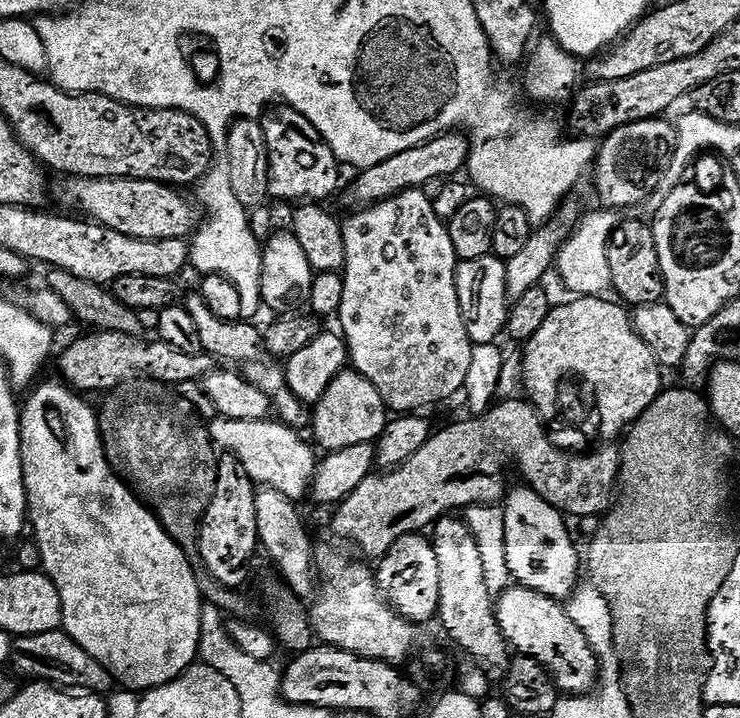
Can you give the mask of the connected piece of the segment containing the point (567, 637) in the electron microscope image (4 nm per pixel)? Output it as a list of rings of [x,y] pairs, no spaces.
[[[509,586],[495,601],[496,617],[502,634],[517,653],[534,658],[545,668],[564,694],[588,694],[598,684],[598,657],[589,647],[578,626],[568,616],[563,603],[529,588]]]

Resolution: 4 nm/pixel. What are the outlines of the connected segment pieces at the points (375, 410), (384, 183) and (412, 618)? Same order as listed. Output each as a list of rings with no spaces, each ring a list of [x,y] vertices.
[[[345,370],[340,372],[310,412],[312,432],[316,435],[315,443],[324,447],[325,453],[346,450],[350,446],[363,444],[375,445],[384,427],[390,423],[390,410],[382,402],[382,394],[374,390],[374,386],[358,371]]]
[[[459,131],[443,132],[425,144],[414,146],[410,150],[402,150],[402,154],[394,154],[394,158],[386,158],[386,162],[378,162],[378,166],[370,166],[359,173],[360,176],[348,188],[348,200],[357,209],[368,208],[400,192],[408,192],[412,188],[422,187],[430,178],[442,178],[447,181],[456,171],[465,167],[468,158],[468,137]]]
[[[424,534],[398,538],[394,546],[375,565],[376,586],[388,607],[403,620],[423,626],[427,620],[435,621],[440,610],[438,598],[438,558],[434,558],[431,539]]]

